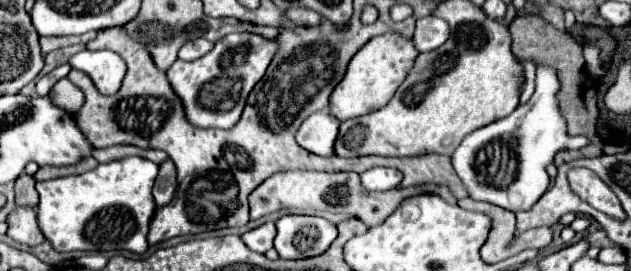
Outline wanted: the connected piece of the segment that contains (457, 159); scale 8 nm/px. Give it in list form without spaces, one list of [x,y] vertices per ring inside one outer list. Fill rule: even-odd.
[[[545,64],[537,66],[537,78],[535,78],[535,92],[529,98],[527,104],[519,104],[515,112],[511,112],[509,116],[495,120],[475,132],[471,132],[455,150],[453,158],[453,166],[459,174],[459,178],[463,180],[463,184],[467,186],[471,198],[475,200],[483,200],[483,202],[491,202],[495,206],[501,206],[505,210],[511,212],[519,212],[519,210],[529,210],[549,188],[551,178],[547,172],[547,166],[553,164],[555,154],[561,150],[576,150],[587,146],[590,140],[586,136],[569,136],[567,132],[567,122],[559,110],[559,100],[557,100],[557,92],[559,92],[559,78],[557,78],[557,70]],[[495,142],[507,142],[511,146],[511,150],[515,150],[517,156],[517,174],[513,180],[509,182],[501,182],[497,174],[499,164],[493,162],[491,158],[491,146]]]

